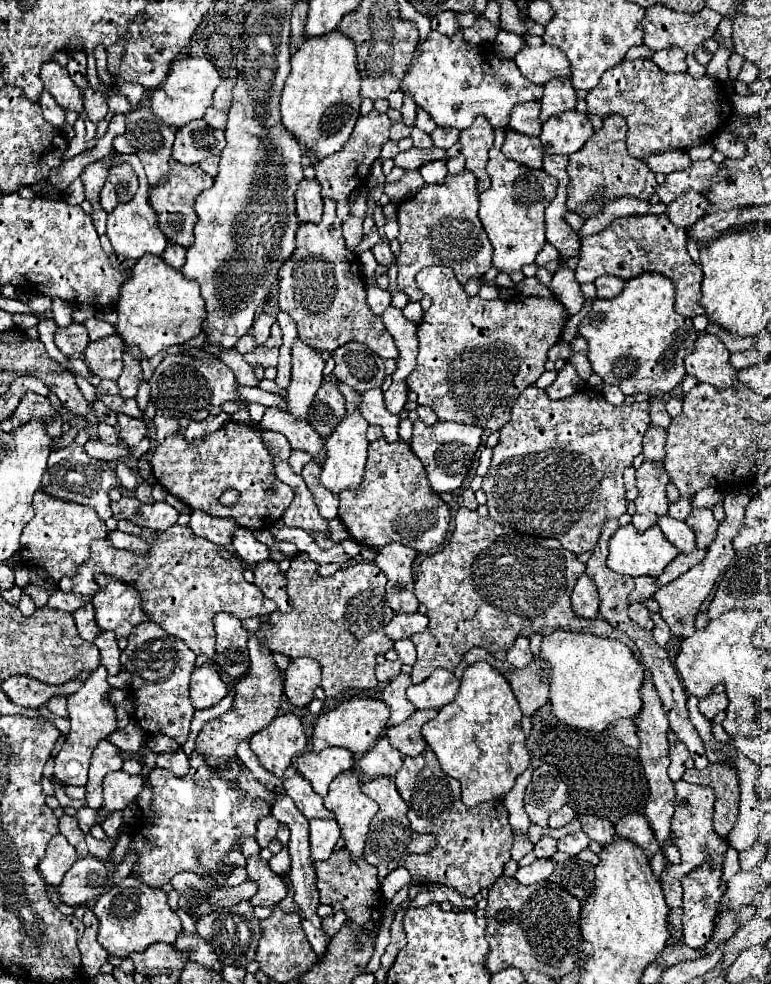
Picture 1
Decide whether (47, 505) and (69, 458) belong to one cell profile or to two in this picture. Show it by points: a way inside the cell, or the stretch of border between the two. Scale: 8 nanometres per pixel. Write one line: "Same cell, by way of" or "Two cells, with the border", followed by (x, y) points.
Two cells, with the border (40, 489), (46, 490), (47, 492), (49, 492), (49, 494), (52, 494), (53, 496), (75, 502)

